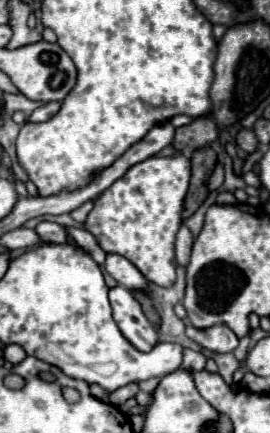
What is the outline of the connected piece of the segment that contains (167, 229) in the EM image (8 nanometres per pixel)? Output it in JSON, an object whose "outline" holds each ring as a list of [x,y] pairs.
{"outline":[[[184,154],[148,158],[132,166],[120,180],[102,192],[90,210],[84,228],[94,234],[106,254],[128,258],[146,278],[158,286],[176,282],[174,238],[182,224],[182,202],[190,182],[190,160]]]}

